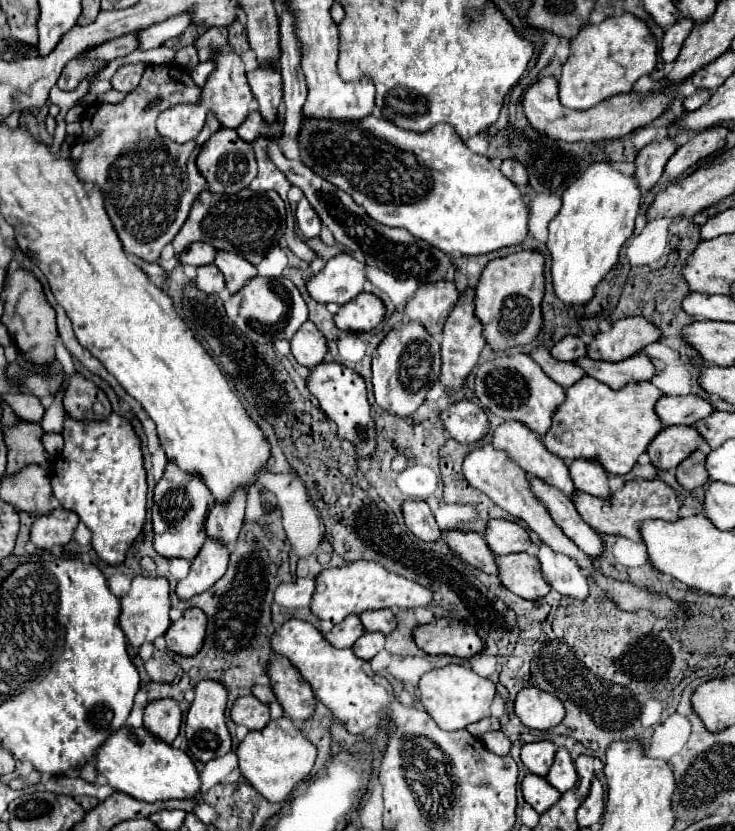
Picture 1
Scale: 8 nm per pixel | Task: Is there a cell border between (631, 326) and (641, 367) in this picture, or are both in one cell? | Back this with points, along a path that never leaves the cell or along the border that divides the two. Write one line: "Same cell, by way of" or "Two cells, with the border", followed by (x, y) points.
Two cells, with the border (586, 356), (593, 360), (620, 362), (624, 359), (627, 359), (628, 357), (631, 357), (632, 355), (635, 355), (636, 353), (641, 352)

